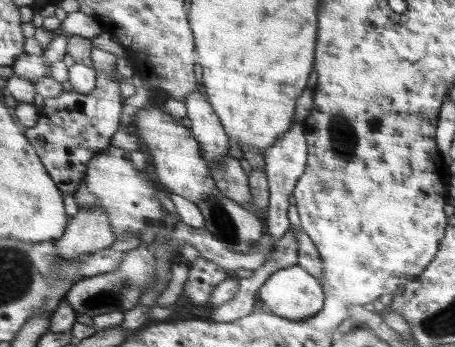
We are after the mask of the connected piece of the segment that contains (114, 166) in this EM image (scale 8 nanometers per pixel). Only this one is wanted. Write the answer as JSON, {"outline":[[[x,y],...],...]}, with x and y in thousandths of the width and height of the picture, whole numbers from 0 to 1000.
{"outline":[[[242,418],[213,441],[193,470],[185,524],[160,565],[174,602],[220,594],[237,611],[242,648],[248,648],[257,692],[290,680],[305,686],[312,660],[330,637],[356,637],[365,620],[365,605],[343,568],[334,527],[325,499],[295,487],[281,432]]]}

